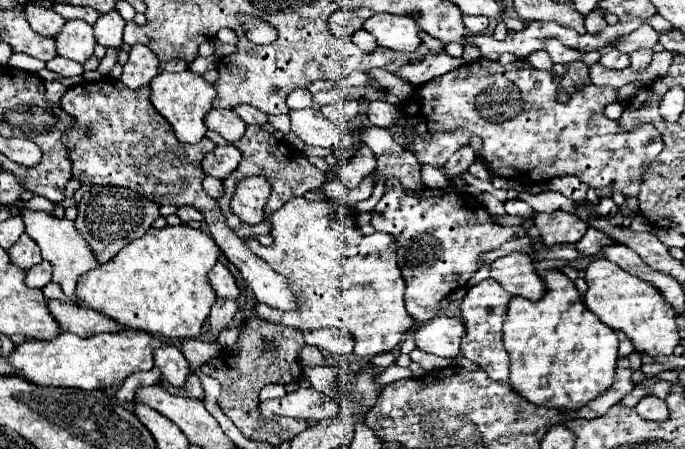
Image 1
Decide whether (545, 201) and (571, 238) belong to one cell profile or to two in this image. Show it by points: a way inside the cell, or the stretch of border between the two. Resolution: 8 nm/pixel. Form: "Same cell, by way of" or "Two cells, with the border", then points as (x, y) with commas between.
Two cells, with the border (535, 212), (553, 214), (554, 212), (563, 210), (577, 215)

